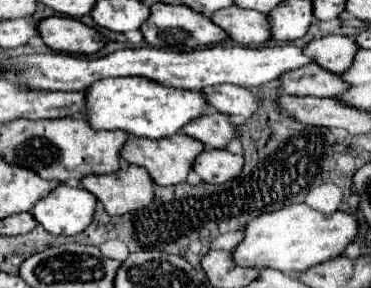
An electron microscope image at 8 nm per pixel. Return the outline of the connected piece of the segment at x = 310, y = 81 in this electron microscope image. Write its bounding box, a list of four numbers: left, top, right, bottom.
[280,63,350,97]

